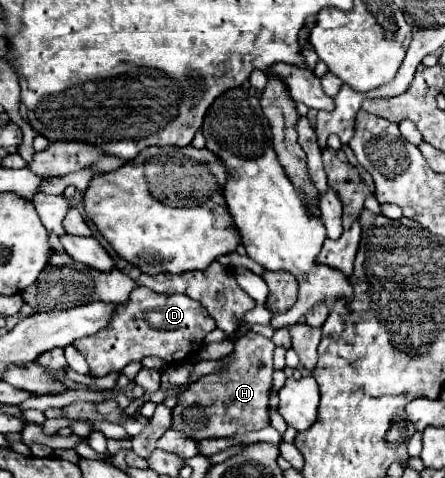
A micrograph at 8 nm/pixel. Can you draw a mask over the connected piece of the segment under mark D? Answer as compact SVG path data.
M135 288L131 292L131 298L115 312L109 326L105 330L101 330L101 334L79 338L79 342L75 342L73 346L85 356L93 376L105 376L109 372L121 372L129 362L143 360L145 356L159 356L167 364L179 364L203 348L201 346L203 338L213 328L215 328L215 320L207 314L207 310L199 302L187 298L185 294L157 294L147 288Z

